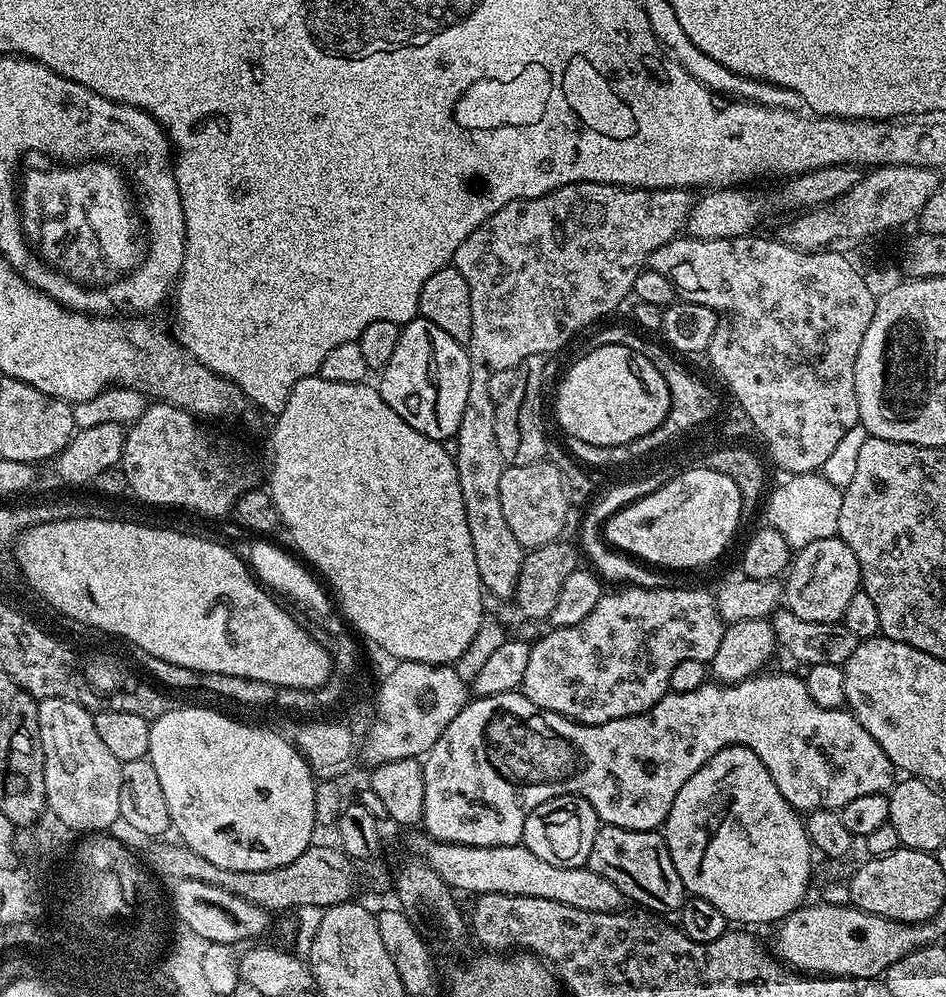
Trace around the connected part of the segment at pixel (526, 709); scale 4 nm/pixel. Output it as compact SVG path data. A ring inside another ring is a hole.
M772 672L769 676L757 674L748 680L737 684L722 684L717 682L705 682L698 690L690 690L686 694L678 694L669 691L662 697L649 712L643 712L630 718L618 718L614 722L605 724L578 724L574 720L568 720L562 714L554 714L545 708L534 706L530 698L524 696L523 691L499 692L493 696L481 696L469 699L465 708L442 730L438 742L434 742L432 749L423 757L424 781L426 782L426 802L424 803L424 818L422 828L428 831L427 835L434 840L441 840L447 844L461 844L462 846L514 846L524 839L524 827L526 818L542 802L546 802L555 796L581 796L594 806L594 810L600 815L604 824L613 824L626 830L638 830L639 832L651 832L659 829L664 820L670 814L670 806L674 806L674 798L678 798L678 790L690 779L692 775L703 766L718 750L729 748L737 744L746 746L762 758L762 766L770 770L770 778L774 778L774 786L790 802L790 806L801 814L809 814L820 809L839 810L846 806L846 802L853 798L862 798L862 794L887 793L894 783L894 769L890 758L886 758L886 750L870 734L866 734L866 726L858 722L851 712L844 708L823 708L810 698L810 690L806 690L806 682L799 675L791 676L788 672Z

